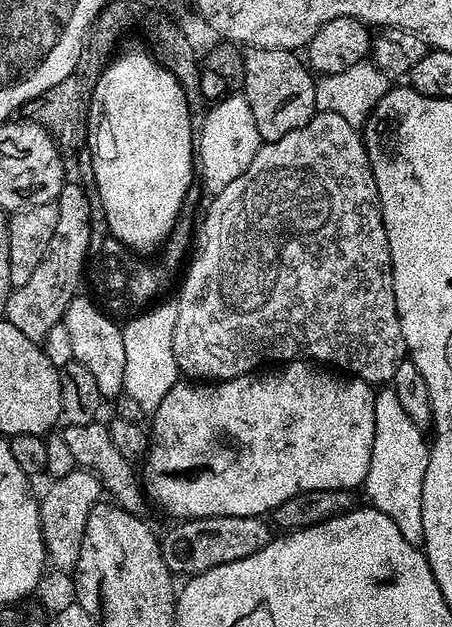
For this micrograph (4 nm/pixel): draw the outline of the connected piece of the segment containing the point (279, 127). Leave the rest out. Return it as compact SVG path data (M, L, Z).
M249 49L244 55L242 93L250 104L250 112L254 112L254 120L258 124L261 143L282 140L282 136L302 128L311 120L312 115L317 113L316 82L314 81L313 71L308 69L299 53L290 50Z

